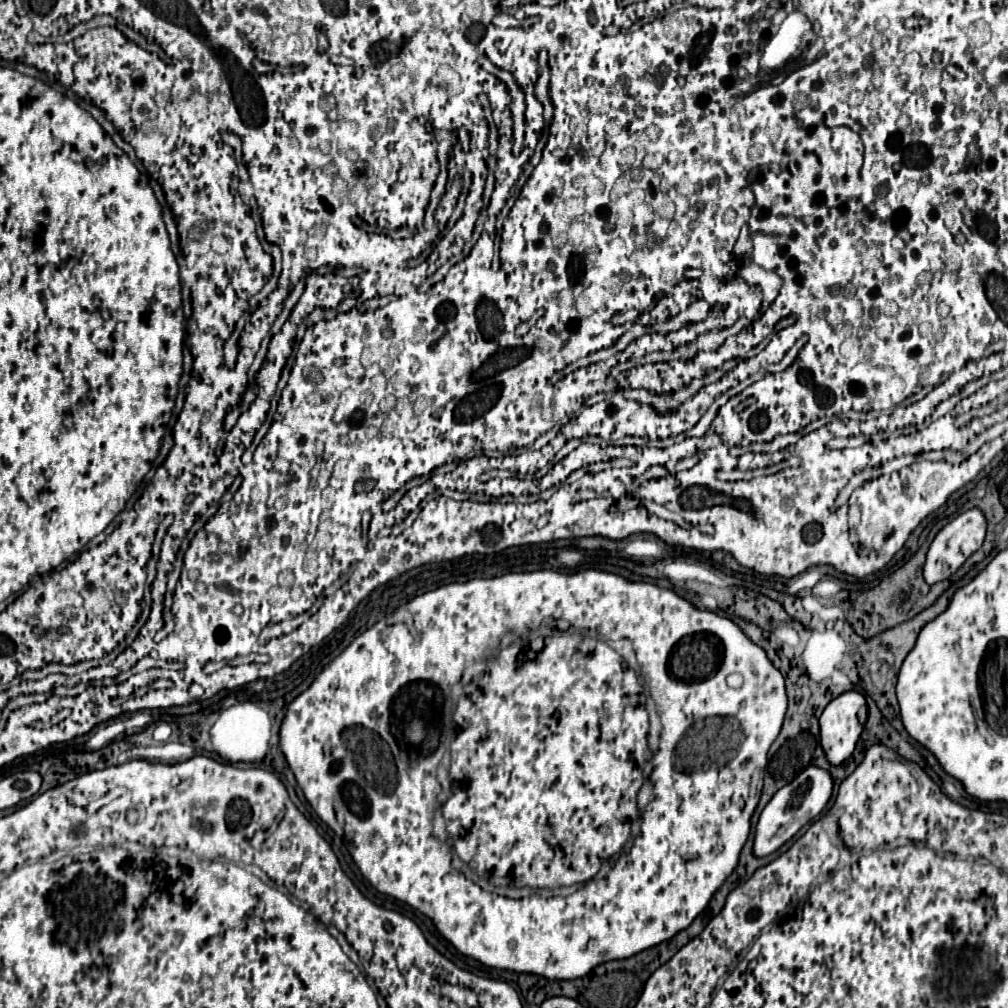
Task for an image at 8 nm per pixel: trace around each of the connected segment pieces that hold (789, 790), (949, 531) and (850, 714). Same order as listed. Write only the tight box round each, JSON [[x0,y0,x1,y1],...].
[[753,766,833,856],[923,508,987,584],[819,692,867,766]]

